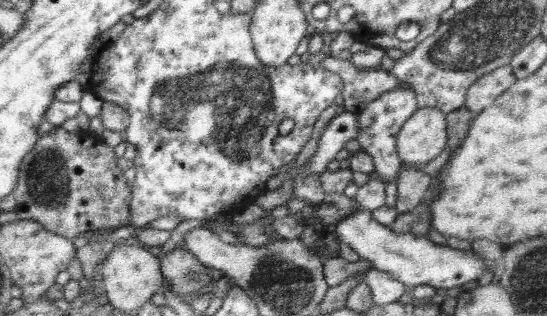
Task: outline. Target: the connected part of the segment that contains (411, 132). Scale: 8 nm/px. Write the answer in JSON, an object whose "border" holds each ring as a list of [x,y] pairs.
{"border":[[[436,108],[411,113],[396,135],[396,152],[409,166],[425,165],[446,145],[446,120]]]}

